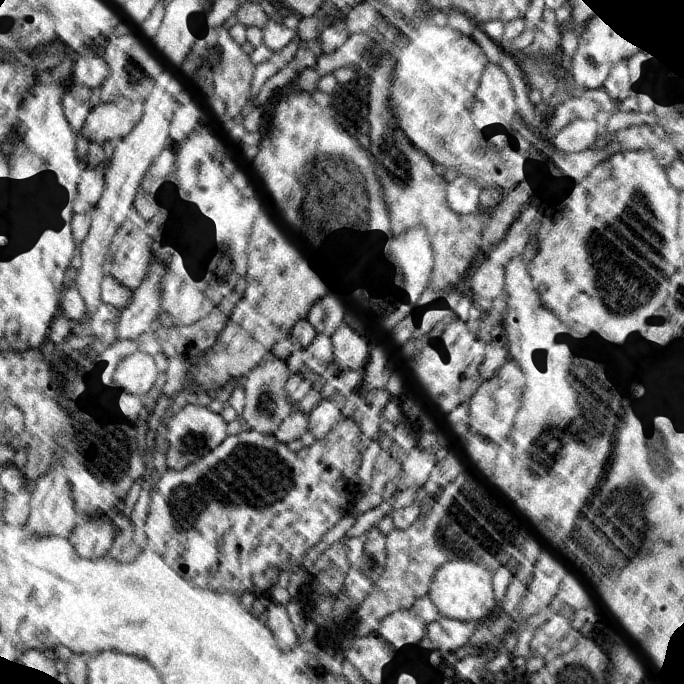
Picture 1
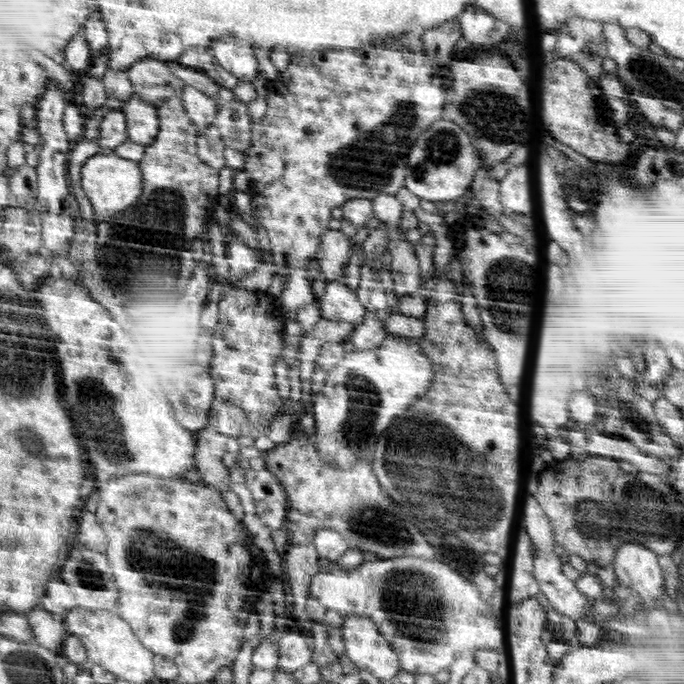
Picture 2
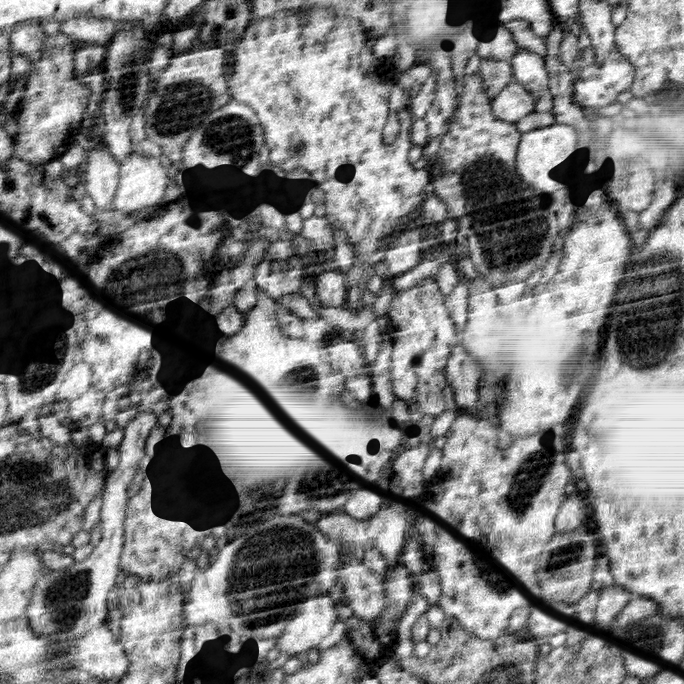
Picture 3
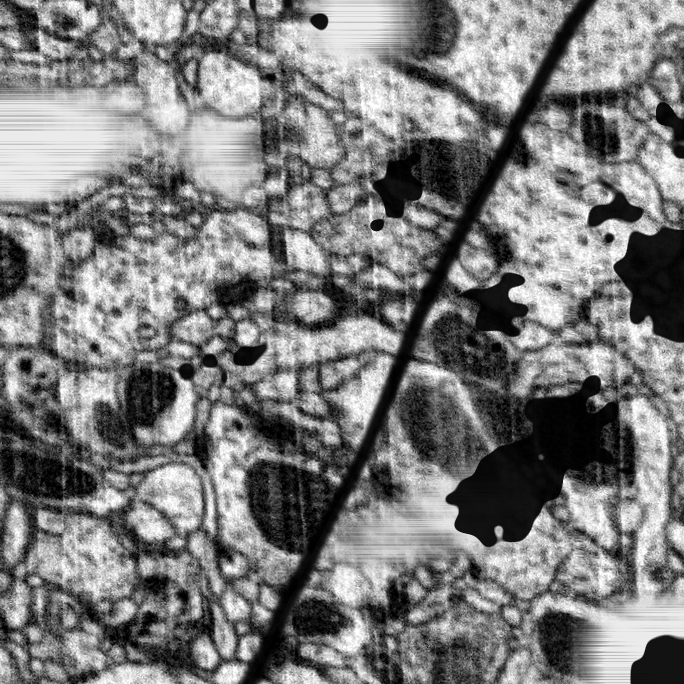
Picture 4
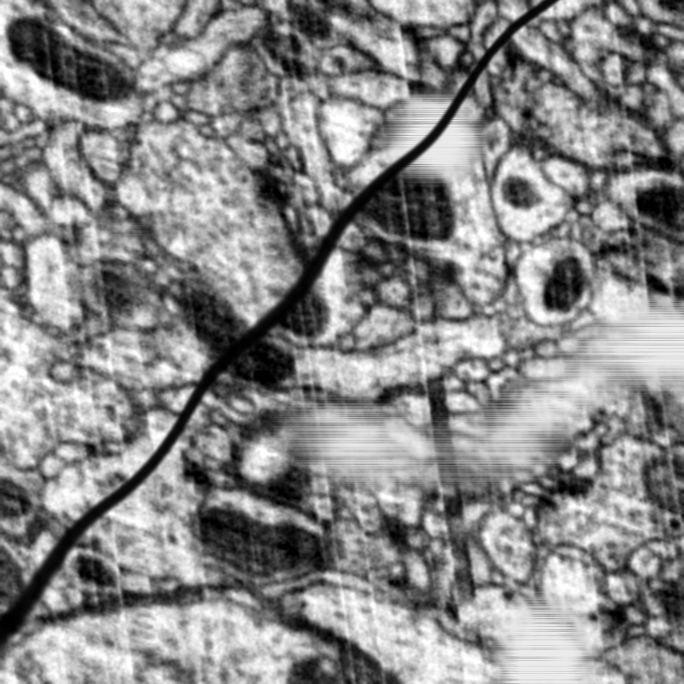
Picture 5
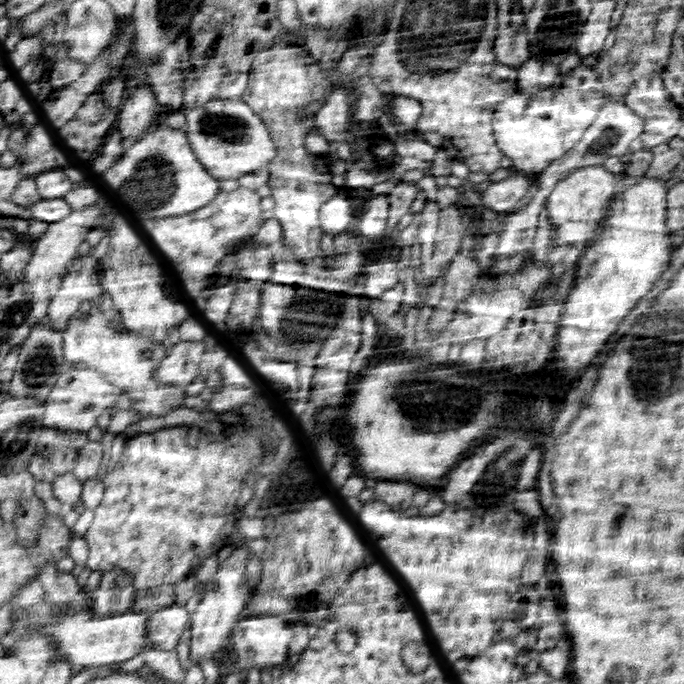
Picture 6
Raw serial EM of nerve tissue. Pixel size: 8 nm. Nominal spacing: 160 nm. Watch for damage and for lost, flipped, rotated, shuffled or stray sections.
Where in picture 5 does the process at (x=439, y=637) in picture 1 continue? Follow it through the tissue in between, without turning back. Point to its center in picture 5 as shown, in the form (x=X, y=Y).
(x=623, y=586)

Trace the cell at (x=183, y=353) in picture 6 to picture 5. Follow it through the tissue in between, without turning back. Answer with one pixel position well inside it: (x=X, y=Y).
(x=297, y=107)

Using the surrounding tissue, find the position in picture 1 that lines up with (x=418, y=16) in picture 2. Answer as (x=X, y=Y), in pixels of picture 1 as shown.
(x=125, y=583)

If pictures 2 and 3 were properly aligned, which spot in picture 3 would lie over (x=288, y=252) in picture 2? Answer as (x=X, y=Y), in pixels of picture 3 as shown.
(x=364, y=240)

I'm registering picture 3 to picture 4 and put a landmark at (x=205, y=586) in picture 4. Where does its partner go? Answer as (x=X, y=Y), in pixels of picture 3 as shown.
(x=46, y=230)

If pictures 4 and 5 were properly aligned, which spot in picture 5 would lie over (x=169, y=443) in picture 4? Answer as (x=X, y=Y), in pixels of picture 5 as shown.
(x=535, y=250)

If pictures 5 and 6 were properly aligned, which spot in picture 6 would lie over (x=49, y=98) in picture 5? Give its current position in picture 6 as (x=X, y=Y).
(x=65, y=656)

